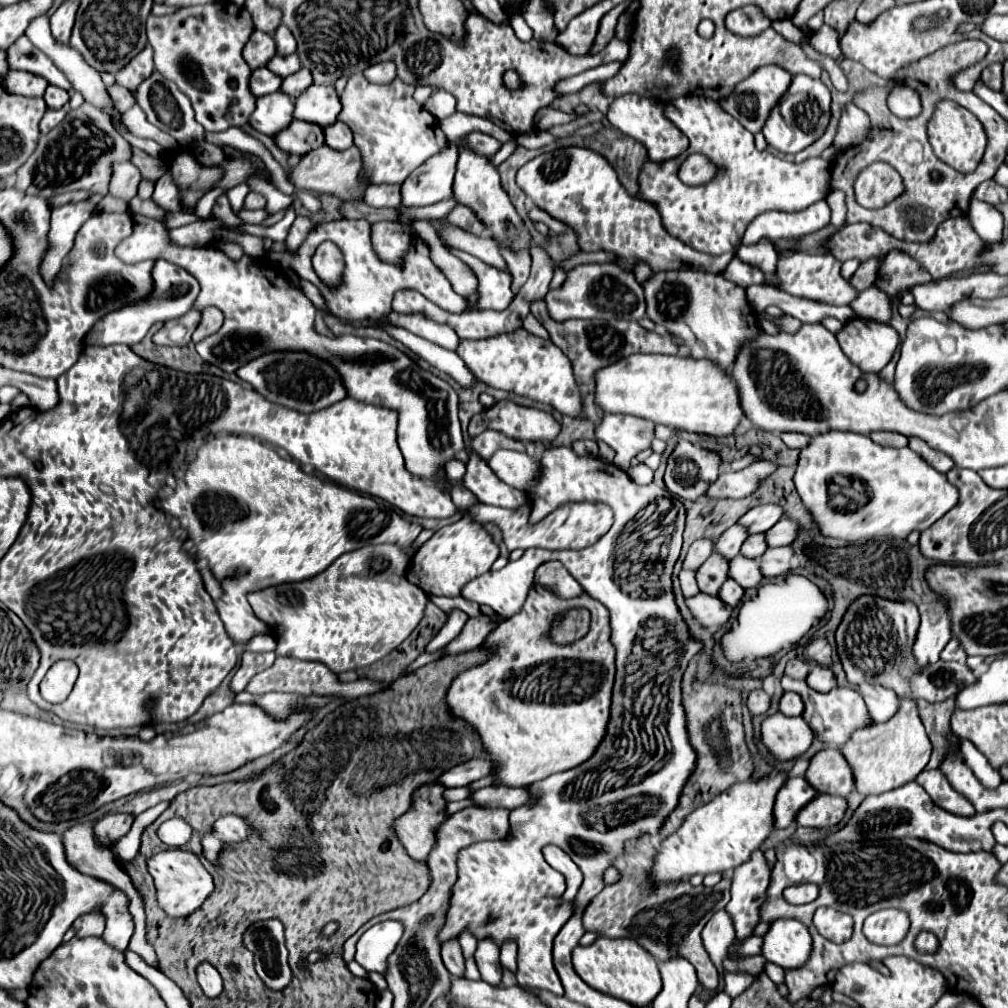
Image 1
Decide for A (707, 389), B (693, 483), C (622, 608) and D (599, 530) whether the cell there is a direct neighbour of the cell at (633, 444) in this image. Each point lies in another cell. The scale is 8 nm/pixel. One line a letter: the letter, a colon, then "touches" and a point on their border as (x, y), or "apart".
A: touches (633, 415)
B: apart
C: touches (620, 467)
D: apart

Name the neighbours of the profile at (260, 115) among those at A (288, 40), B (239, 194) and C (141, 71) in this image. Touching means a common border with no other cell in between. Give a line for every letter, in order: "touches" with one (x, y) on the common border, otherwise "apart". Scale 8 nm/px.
A: apart
B: apart
C: apart

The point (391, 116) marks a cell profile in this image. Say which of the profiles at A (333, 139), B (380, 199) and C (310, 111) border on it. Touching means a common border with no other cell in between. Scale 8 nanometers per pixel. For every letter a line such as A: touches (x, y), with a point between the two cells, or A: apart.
A: touches (348, 128)
B: touches (382, 183)
C: touches (341, 107)

